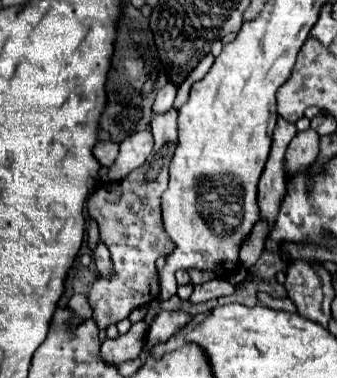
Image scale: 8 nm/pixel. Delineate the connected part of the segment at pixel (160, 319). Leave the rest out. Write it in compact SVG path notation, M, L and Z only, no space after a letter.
M159 311L159 313L155 315L155 319L151 321L151 327L149 327L149 333L147 333L149 345L167 341L167 339L169 339L171 335L175 335L175 331L181 329L189 319L191 319L189 315L179 313L179 311Z

